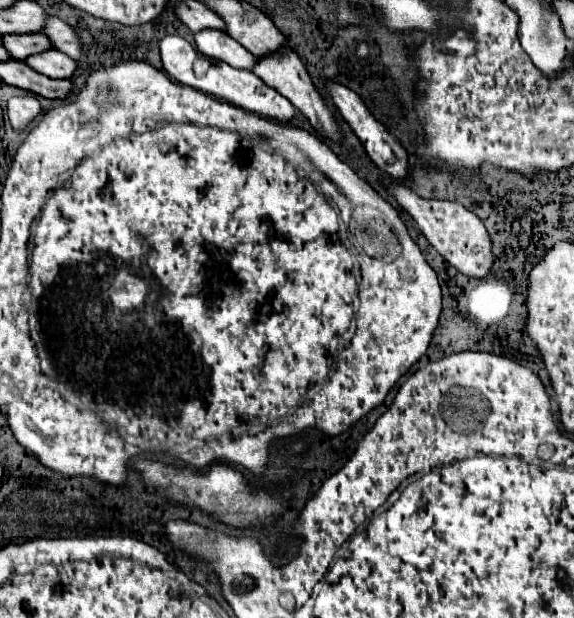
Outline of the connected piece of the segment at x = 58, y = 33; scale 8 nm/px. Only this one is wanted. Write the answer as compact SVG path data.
M47 16L45 18L45 36L49 38L49 42L53 42L53 48L61 50L63 54L71 56L73 60L79 60L81 42L69 24L59 20L57 16Z

